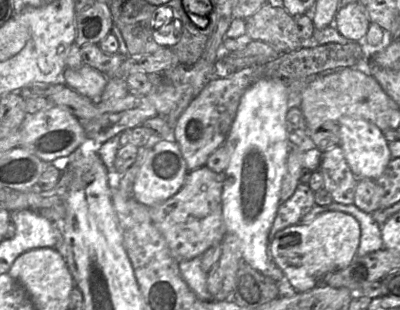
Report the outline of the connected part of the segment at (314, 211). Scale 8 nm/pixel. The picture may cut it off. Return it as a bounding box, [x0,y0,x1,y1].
[298,202,384,257]

